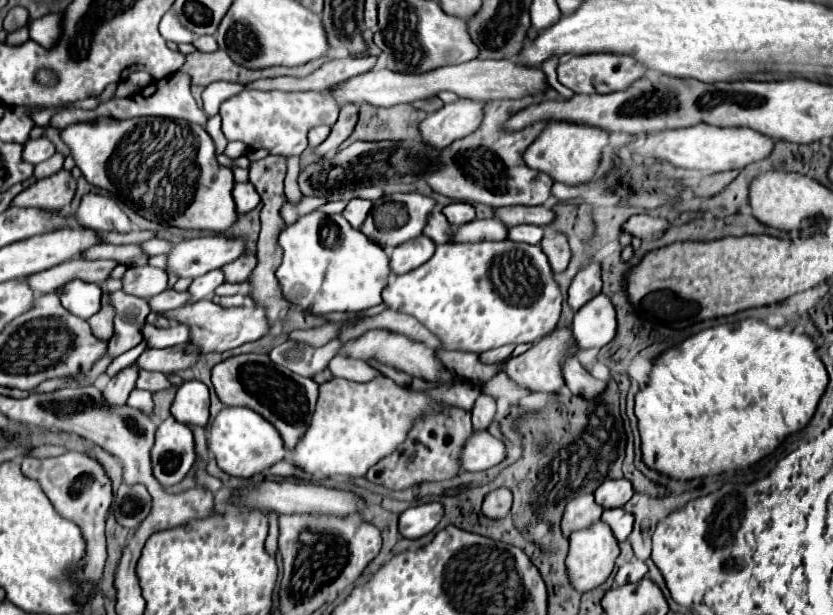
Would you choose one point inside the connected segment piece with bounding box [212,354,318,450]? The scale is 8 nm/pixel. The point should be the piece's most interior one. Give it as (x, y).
(286, 400)

